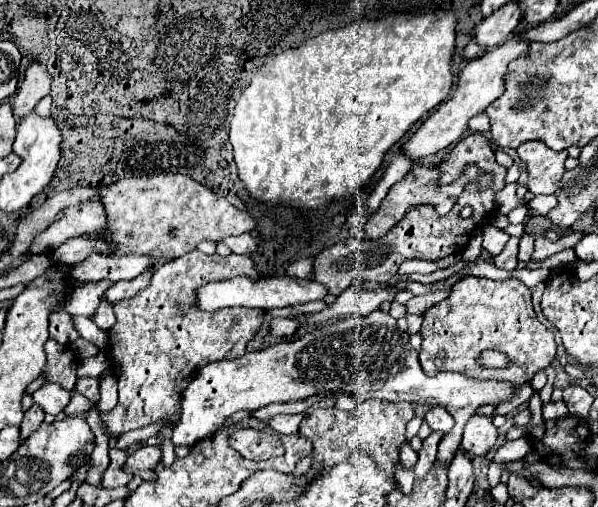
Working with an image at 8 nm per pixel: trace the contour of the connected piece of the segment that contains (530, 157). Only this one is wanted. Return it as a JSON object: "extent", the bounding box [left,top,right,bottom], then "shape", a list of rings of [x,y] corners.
{"extent":[518,141,568,195],"shape":[[[526,141],[518,147],[520,159],[528,167],[528,189],[534,195],[554,195],[564,175],[568,151],[548,149],[542,141]]]}

